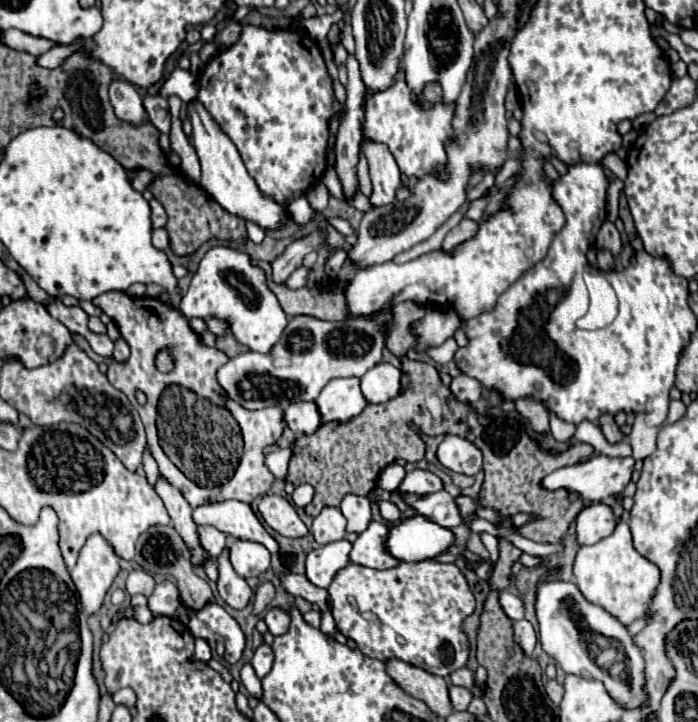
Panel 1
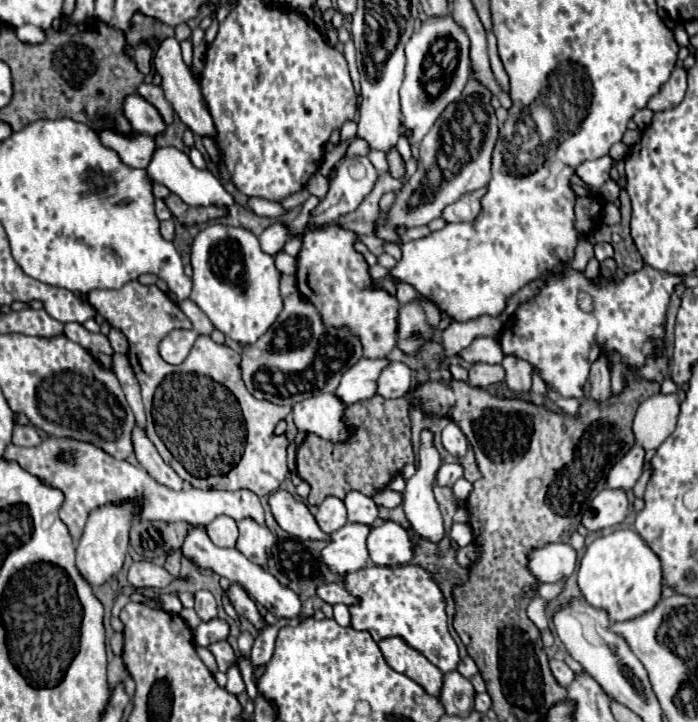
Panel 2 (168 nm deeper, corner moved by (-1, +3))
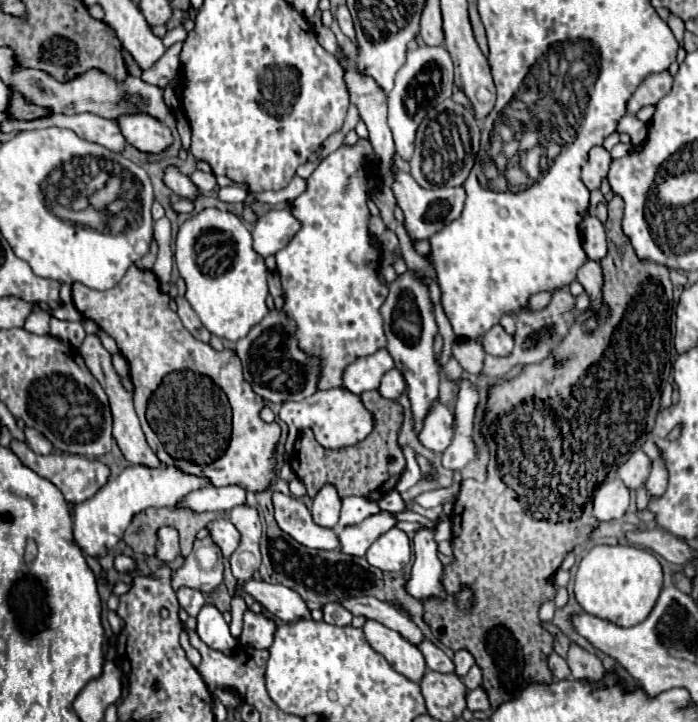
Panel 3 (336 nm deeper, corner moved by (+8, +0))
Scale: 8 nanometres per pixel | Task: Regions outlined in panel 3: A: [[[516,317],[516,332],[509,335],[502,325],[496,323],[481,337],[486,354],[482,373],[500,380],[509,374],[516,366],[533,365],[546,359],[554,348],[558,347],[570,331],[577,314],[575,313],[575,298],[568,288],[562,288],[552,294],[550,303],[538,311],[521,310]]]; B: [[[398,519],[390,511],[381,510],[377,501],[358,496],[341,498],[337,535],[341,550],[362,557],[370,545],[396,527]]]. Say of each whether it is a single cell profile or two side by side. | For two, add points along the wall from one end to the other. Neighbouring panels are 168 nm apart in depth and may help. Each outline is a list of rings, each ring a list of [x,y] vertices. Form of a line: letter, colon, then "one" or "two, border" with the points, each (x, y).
A: two, border (513, 337), (512, 349), (506, 355), (487, 354)
B: two, border (381, 510), (366, 516), (356, 524), (349, 524), (338, 529)

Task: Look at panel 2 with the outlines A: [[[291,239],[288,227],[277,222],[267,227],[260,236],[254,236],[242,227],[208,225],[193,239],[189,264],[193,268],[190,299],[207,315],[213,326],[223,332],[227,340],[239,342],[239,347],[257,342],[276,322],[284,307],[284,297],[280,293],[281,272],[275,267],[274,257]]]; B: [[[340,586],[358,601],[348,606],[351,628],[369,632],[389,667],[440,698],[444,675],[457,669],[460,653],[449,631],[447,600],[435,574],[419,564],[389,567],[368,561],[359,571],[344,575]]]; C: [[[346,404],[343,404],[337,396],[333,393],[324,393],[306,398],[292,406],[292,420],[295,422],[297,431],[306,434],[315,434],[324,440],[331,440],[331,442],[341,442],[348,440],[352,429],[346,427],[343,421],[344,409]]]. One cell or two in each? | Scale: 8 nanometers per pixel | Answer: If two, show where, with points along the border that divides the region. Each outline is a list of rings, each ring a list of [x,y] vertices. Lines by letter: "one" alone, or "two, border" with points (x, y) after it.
A: two, border (258, 237), (260, 247), (268, 254), (274, 256)
B: two, border (378, 643), (382, 639), (397, 636), (410, 647), (422, 653), (444, 674)
C: one

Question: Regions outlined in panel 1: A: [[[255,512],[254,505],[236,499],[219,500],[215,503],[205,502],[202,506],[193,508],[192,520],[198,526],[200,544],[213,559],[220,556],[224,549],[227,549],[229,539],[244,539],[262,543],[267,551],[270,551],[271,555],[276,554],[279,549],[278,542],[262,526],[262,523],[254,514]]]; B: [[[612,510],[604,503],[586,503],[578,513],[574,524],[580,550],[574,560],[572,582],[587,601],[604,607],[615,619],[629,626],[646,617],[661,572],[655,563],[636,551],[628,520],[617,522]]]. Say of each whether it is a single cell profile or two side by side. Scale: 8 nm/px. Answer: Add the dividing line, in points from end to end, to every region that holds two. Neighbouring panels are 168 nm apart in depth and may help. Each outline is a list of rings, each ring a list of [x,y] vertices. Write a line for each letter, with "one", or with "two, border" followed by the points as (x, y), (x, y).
A: two, border (198, 526), (202, 524), (213, 525), (230, 538)
B: two, border (617, 522), (610, 534), (596, 542), (580, 546)

